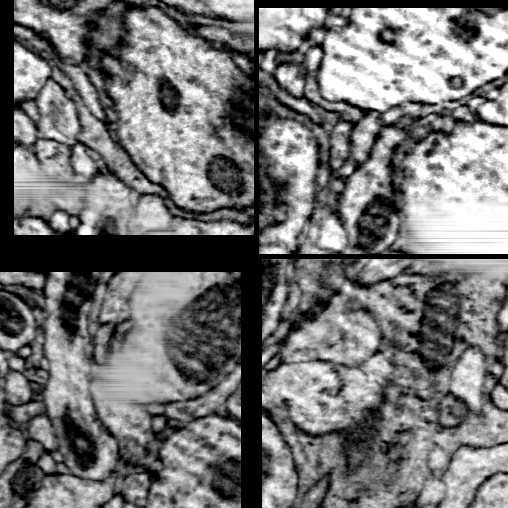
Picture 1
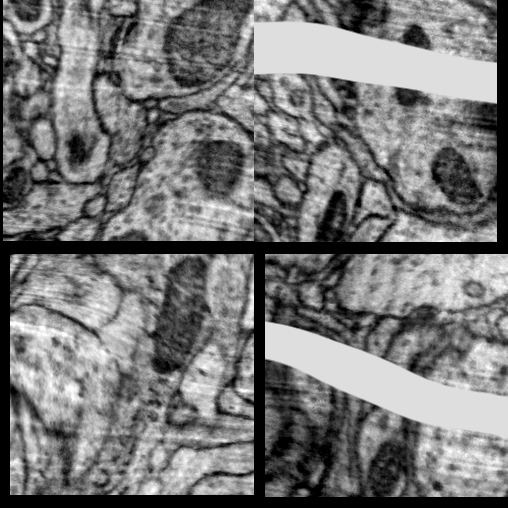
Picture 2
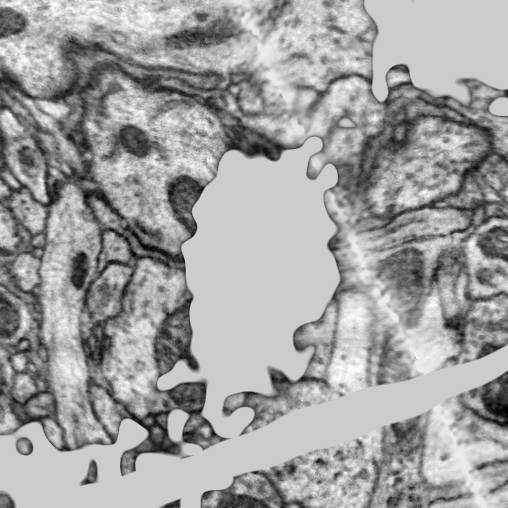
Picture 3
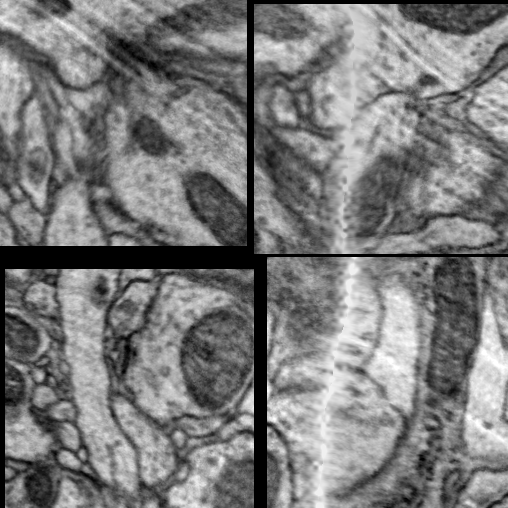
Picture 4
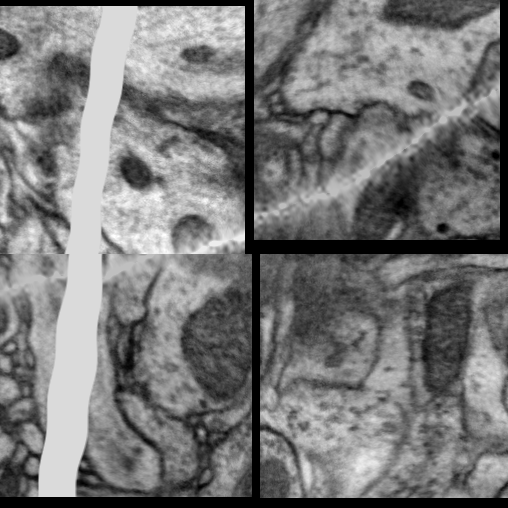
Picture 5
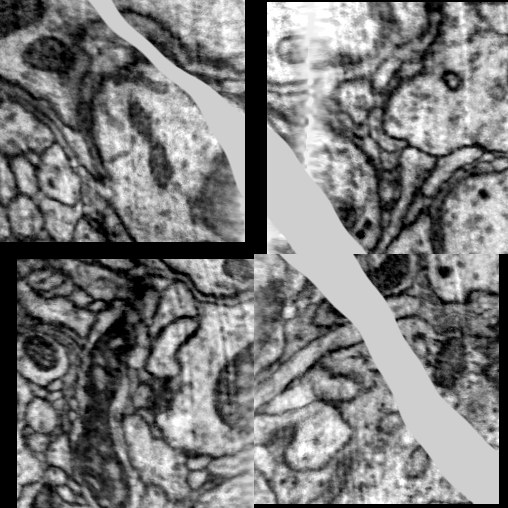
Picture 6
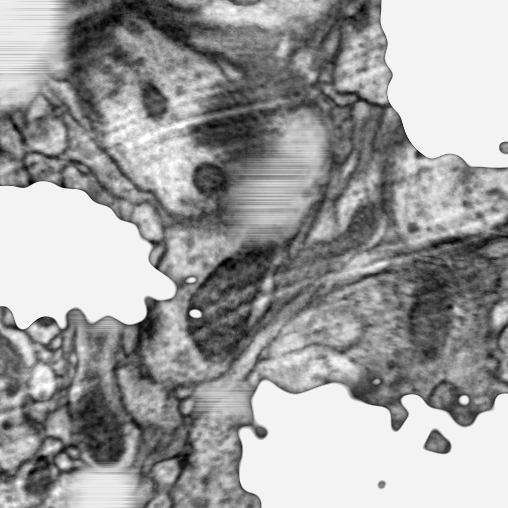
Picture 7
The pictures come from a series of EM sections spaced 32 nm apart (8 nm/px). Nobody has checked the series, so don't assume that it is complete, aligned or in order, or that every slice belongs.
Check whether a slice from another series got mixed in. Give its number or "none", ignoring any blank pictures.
none

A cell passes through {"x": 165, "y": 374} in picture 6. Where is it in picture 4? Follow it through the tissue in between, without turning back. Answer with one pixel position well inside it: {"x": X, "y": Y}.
{"x": 127, "y": 316}

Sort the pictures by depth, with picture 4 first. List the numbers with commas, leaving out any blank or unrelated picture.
4, 3, 5, 2, 1, 7, 6

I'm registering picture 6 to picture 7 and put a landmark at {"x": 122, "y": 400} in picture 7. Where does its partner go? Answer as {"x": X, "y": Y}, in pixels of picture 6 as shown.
{"x": 127, "y": 454}

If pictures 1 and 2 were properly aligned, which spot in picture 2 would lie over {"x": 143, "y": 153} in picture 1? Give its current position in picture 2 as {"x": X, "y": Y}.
{"x": 374, "y": 137}

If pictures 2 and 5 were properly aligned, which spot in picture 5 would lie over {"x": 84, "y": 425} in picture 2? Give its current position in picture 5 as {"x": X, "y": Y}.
{"x": 361, "y": 446}

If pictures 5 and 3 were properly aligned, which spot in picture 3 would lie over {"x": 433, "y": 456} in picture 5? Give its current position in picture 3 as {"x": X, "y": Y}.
{"x": 393, "y": 504}

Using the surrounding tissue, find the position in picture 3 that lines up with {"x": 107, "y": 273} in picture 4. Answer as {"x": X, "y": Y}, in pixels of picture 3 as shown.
{"x": 87, "y": 251}

